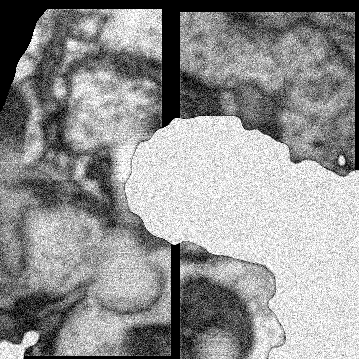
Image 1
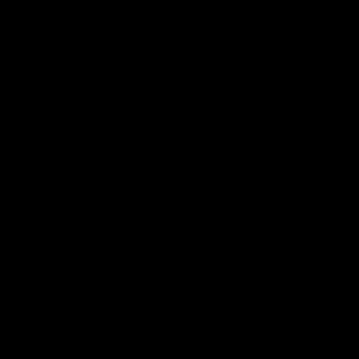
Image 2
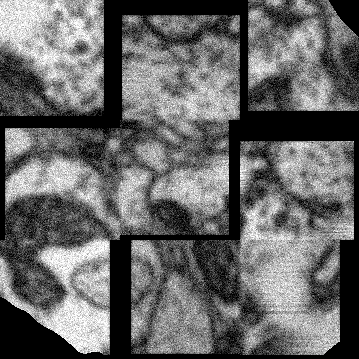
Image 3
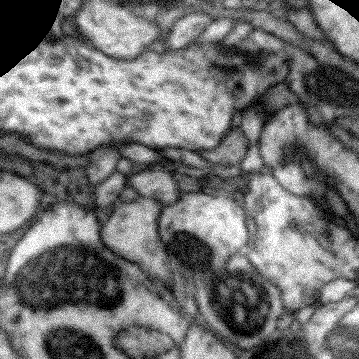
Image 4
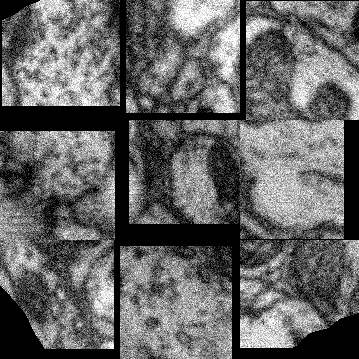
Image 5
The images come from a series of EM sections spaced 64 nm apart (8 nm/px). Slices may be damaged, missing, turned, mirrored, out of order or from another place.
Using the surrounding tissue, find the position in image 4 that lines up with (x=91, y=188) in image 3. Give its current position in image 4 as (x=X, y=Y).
(x=95, y=226)

